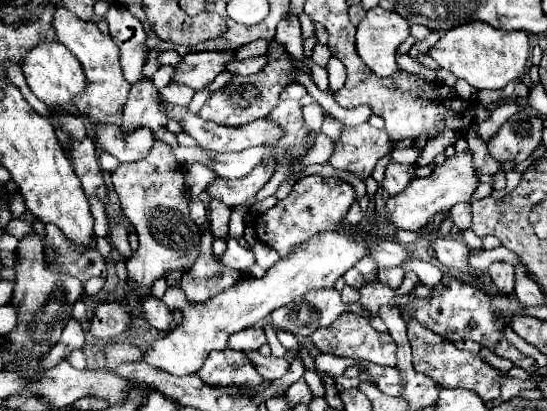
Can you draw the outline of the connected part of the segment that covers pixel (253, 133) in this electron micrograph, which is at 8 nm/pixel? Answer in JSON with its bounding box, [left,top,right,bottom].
[164,103,282,153]

